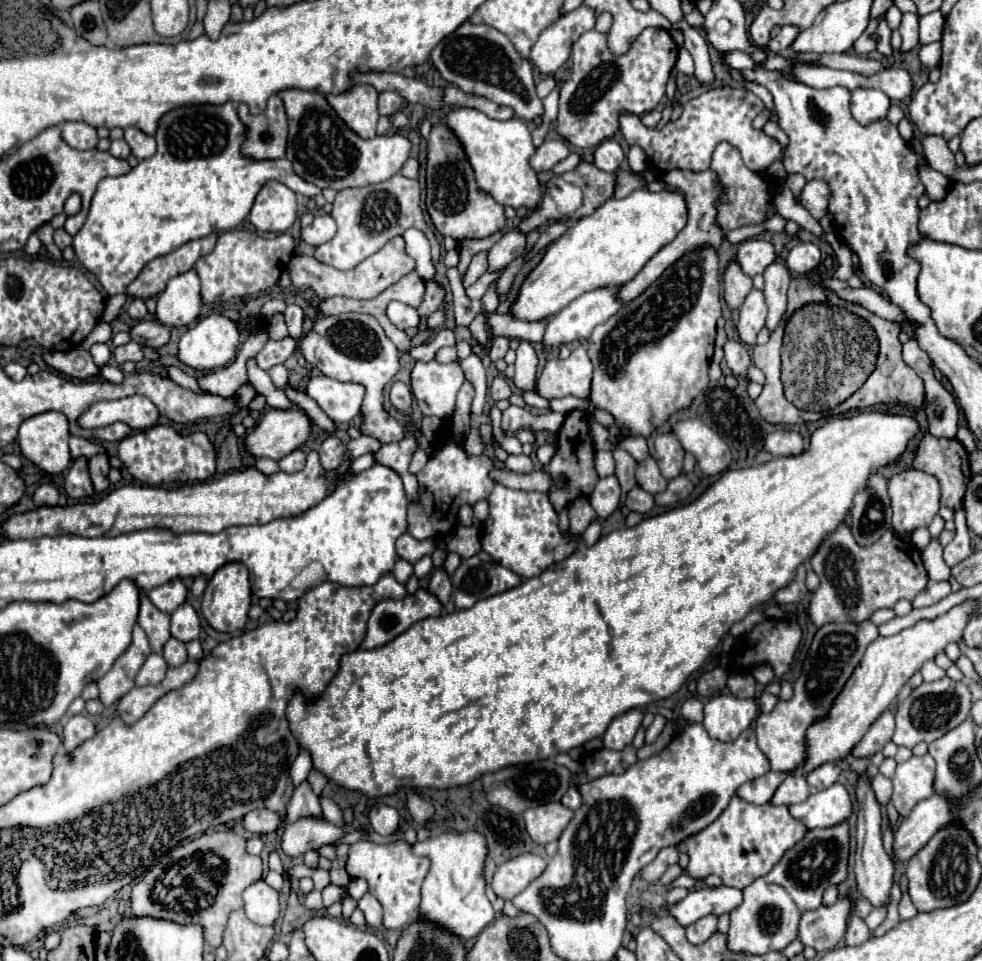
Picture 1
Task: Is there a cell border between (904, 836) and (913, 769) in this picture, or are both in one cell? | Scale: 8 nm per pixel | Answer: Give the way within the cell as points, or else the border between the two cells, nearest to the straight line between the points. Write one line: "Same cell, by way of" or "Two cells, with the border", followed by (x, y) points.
Two cells, with the border (901, 819), (908, 817), (911, 814), (913, 807), (915, 807), (915, 805), (917, 805), (919, 801), (932, 797), (936, 792)

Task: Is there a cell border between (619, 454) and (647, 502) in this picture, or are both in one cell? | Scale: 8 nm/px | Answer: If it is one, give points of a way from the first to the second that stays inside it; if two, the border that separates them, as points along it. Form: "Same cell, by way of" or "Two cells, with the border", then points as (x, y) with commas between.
Two cells, with the border (630, 512), (629, 508), (625, 505), (626, 494), (633, 487), (635, 487), (635, 485), (638, 484)

